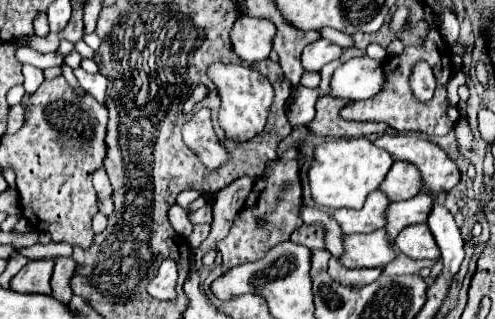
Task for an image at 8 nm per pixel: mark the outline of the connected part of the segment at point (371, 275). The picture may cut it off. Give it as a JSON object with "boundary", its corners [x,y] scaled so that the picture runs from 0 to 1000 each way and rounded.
{"boundary":[[[679,809],[667,815],[663,834],[663,859],[671,865],[671,878],[699,890],[699,897],[739,897],[747,884],[756,884],[768,865],[772,840],[727,840],[727,846],[703,846],[695,834],[683,828]]]}

